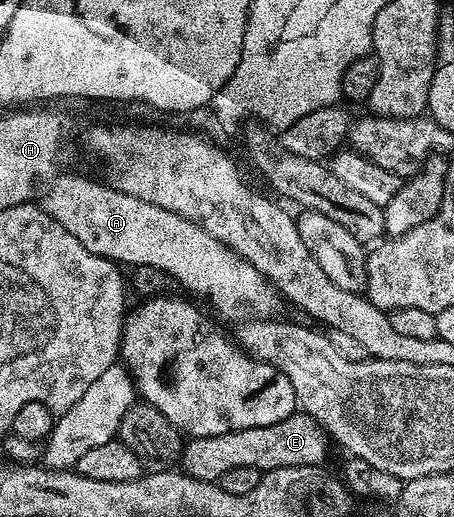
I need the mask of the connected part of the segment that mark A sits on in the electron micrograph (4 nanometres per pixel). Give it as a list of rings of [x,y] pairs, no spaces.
[[[57,174],[51,177],[48,186],[42,192],[44,212],[70,230],[90,254],[115,260],[121,266],[136,264],[137,269],[153,268],[163,275],[165,272],[186,291],[205,296],[228,320],[270,320],[277,315],[282,297],[275,286],[233,248],[218,242],[214,234],[206,234],[202,226],[170,210],[162,210],[162,206],[120,192],[111,183],[98,184],[86,176]]]

